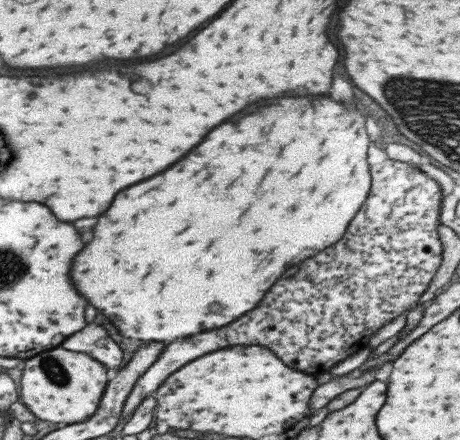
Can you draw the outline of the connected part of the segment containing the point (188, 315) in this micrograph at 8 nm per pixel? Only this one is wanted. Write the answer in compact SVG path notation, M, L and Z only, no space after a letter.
M284 96L284 98L274 98L272 102L268 100L268 102L262 102L262 104L256 102L256 104L246 106L246 110L234 114L234 118L228 118L226 124L220 124L220 126L216 126L214 130L210 130L210 132L204 136L204 140L202 140L198 146L194 146L194 150L190 150L190 154L186 154L184 158L180 158L178 162L174 162L172 166L168 166L166 170L162 170L158 176L146 178L146 180L142 180L142 182L138 182L138 184L134 184L134 186L122 190L118 196L114 196L114 200L112 200L110 208L104 212L104 216L102 216L102 214L98 216L98 222L96 222L96 226L94 226L94 230L92 230L94 236L92 236L90 244L84 246L84 248L80 250L76 262L74 262L72 270L70 270L70 276L72 276L72 282L74 282L76 290L78 290L84 298L88 298L88 302L90 302L96 310L100 310L110 322L114 320L116 330L118 330L124 338L130 338L130 336L132 336L134 340L142 340L142 342L156 340L156 342L168 344L168 342L174 342L174 338L184 338L184 336L190 336L190 334L198 334L198 330L212 330L212 328L220 328L220 326L232 322L234 318L238 318L238 316L242 316L244 312L252 310L254 304L264 296L264 292L276 282L276 278L278 278L286 268L296 266L296 264L300 264L304 258L310 258L310 256L314 256L316 252L328 248L330 244L334 244L345 233L348 223L365 201L371 185L369 165L366 163L366 150L368 150L370 142L368 141L366 132L364 132L365 122L366 116L364 116L358 108L346 108L344 104L334 102L330 96L310 96L310 98L308 98L308 96Z

